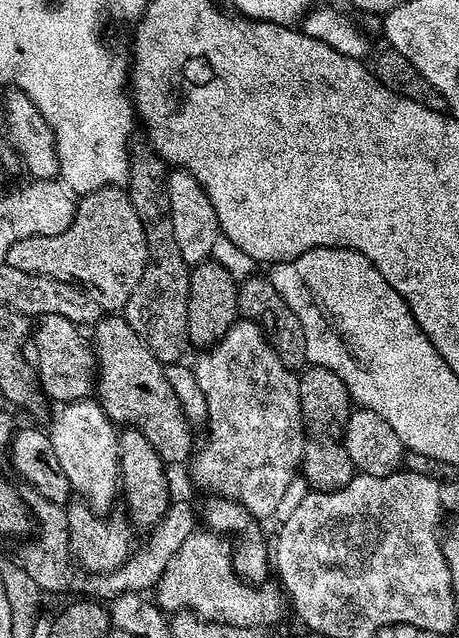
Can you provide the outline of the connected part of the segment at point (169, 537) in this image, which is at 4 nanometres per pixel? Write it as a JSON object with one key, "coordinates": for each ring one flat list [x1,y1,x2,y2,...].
{"coordinates":[[175,499,168,507,165,516,150,531,150,538,141,546,138,554,133,553,122,566,107,572,105,576,94,576,89,579,92,586,93,597,110,600,118,594,139,593,155,589,160,582,162,572,165,571,166,564,173,559,184,540,195,533,195,522,198,516,194,514,191,504,186,500]]}

